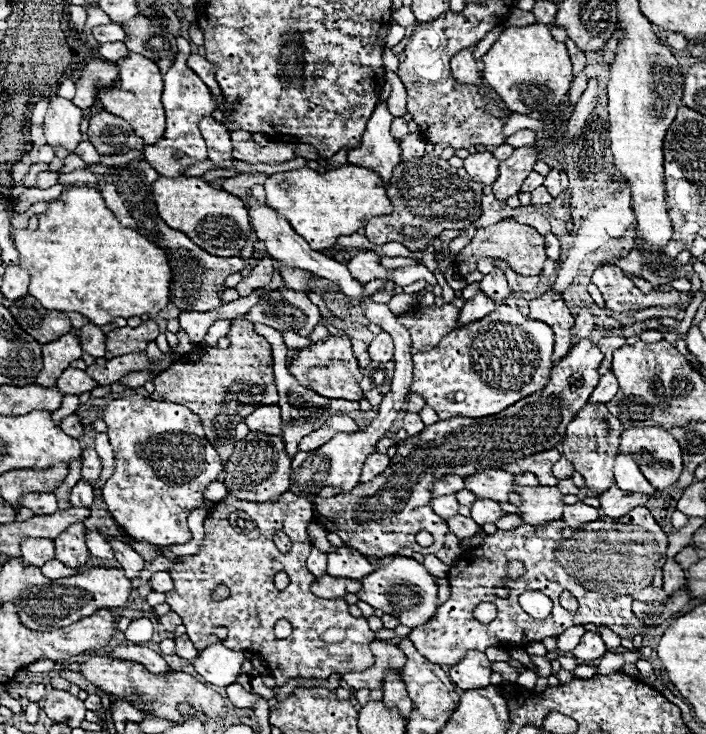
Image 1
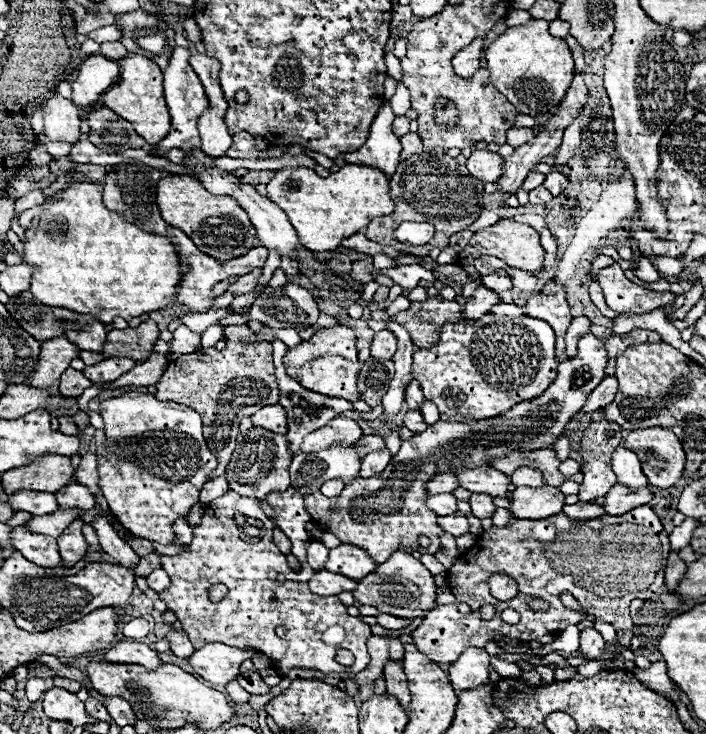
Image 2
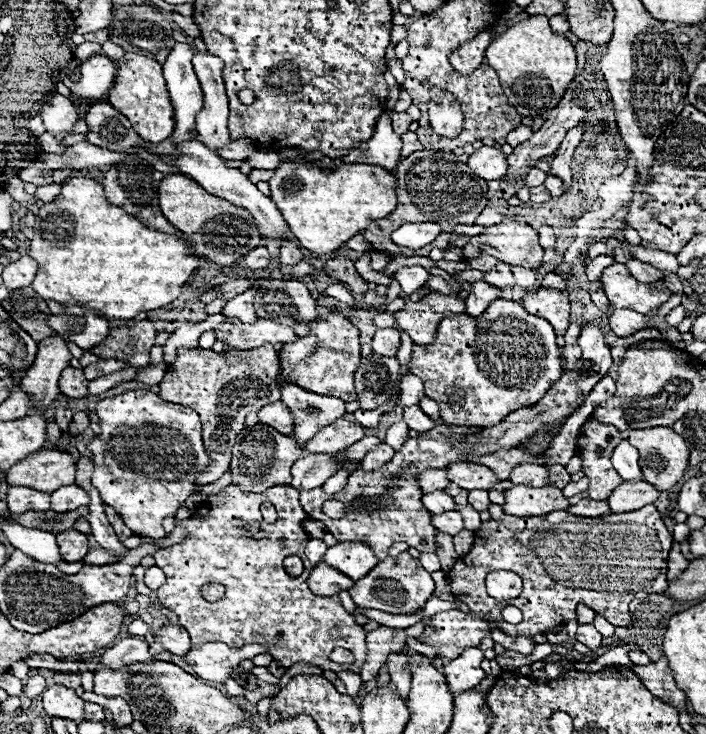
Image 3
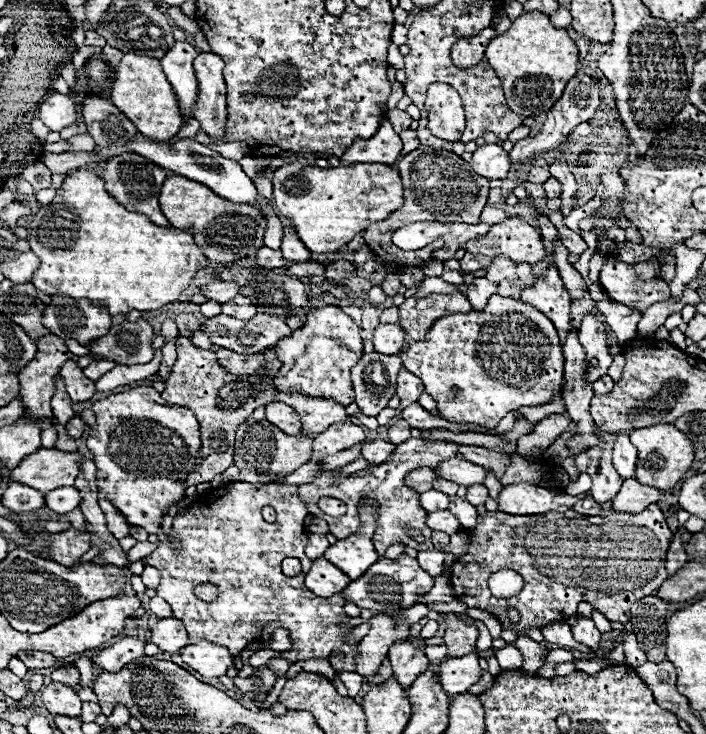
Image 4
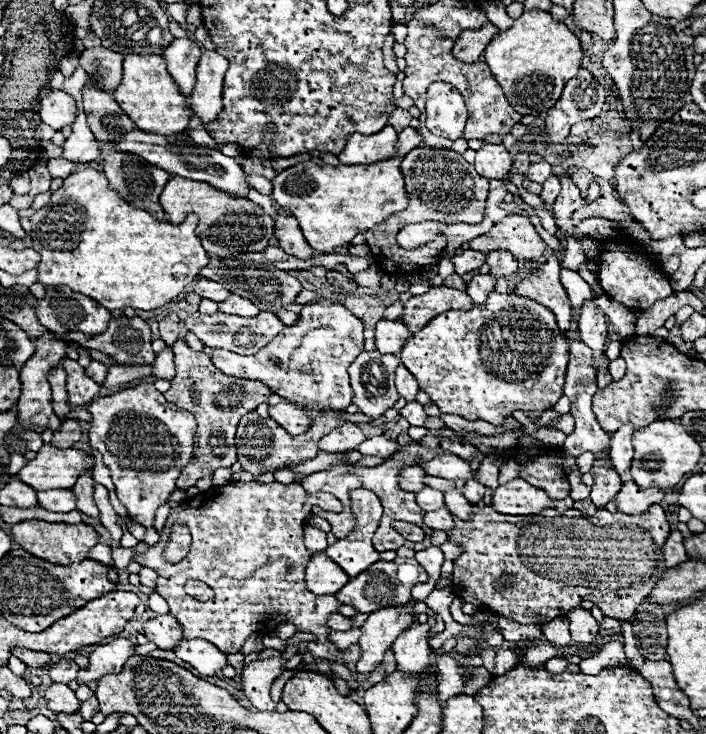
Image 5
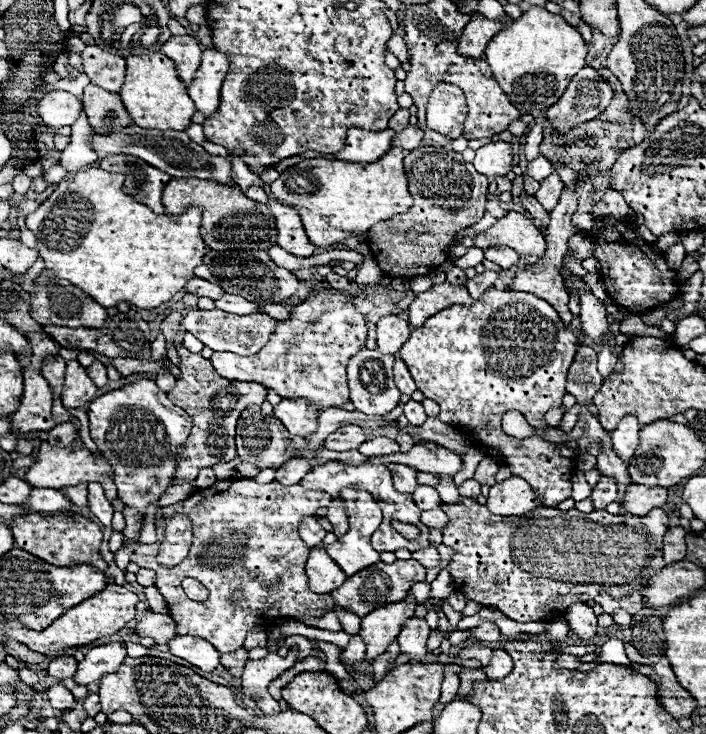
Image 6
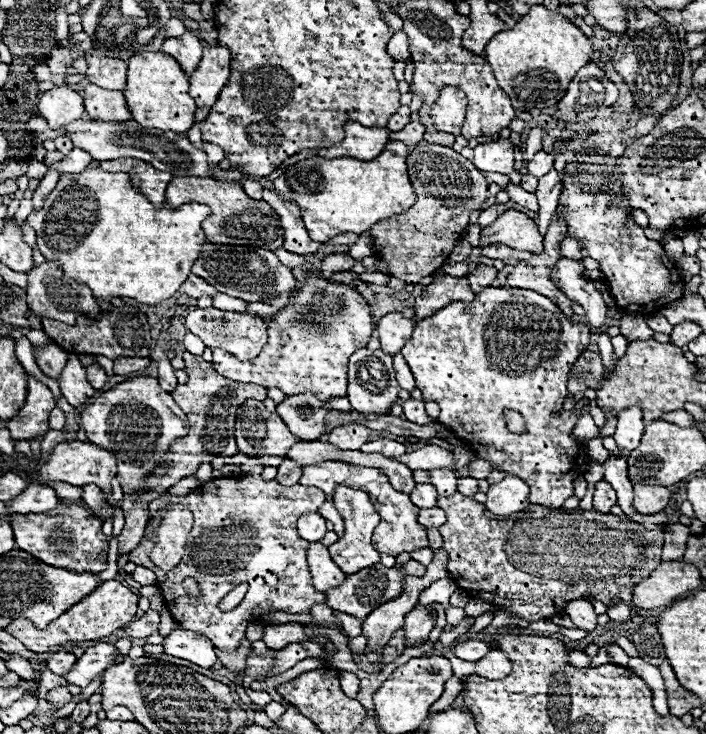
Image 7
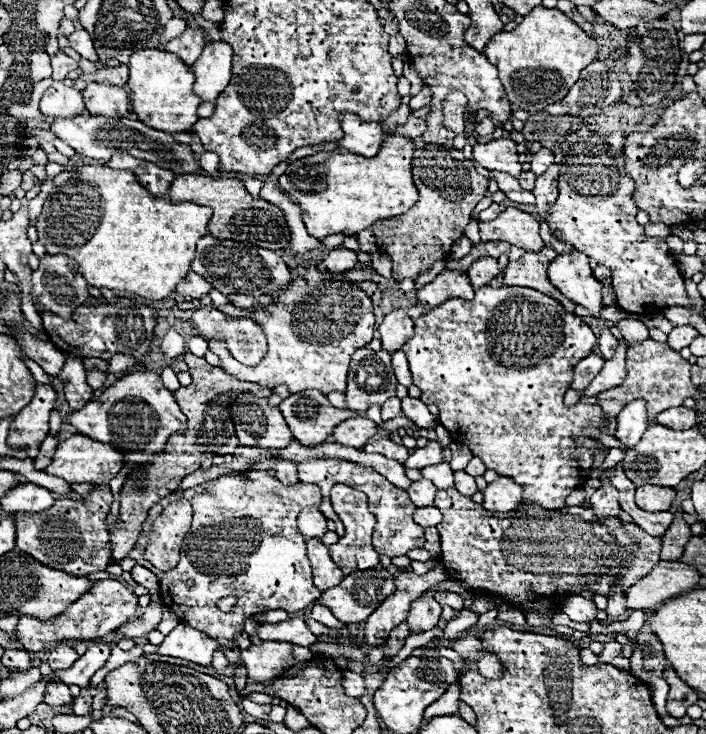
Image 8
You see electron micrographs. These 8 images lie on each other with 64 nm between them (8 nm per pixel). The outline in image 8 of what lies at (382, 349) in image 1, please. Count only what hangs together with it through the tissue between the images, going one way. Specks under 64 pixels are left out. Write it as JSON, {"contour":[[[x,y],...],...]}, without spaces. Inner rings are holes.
{"contour":[[[400,308],[400,310],[394,310],[394,312],[384,316],[384,322],[380,324],[378,332],[380,332],[382,348],[388,352],[396,352],[412,336],[414,322],[406,314],[406,308]]]}

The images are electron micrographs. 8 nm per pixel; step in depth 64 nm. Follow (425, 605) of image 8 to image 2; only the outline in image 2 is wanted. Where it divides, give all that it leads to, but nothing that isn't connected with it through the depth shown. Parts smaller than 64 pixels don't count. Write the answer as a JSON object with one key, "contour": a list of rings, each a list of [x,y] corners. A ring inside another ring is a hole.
{"contour":[[[386,664],[384,668],[384,678],[386,678],[386,694],[398,698],[402,708],[408,708],[410,704],[410,692],[408,692],[408,682],[404,676],[402,664]]]}

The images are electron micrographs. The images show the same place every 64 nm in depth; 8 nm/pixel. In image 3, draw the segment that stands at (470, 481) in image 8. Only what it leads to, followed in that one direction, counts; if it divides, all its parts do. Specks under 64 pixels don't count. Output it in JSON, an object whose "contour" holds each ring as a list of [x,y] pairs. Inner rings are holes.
{"contour":[[[470,490],[468,492],[468,502],[472,504],[472,508],[476,512],[486,512],[492,504],[490,498],[488,498],[488,492],[484,492],[484,490]]]}

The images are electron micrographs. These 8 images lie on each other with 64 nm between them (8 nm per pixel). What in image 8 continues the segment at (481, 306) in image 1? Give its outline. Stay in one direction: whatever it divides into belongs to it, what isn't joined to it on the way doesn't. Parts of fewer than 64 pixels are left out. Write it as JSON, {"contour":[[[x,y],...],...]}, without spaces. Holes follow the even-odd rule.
{"contour":[[[484,256],[484,258],[478,258],[470,270],[468,270],[468,278],[470,278],[470,284],[474,286],[474,290],[486,286],[492,278],[496,278],[500,272],[498,268],[498,262],[496,258],[490,258],[490,256]]]}

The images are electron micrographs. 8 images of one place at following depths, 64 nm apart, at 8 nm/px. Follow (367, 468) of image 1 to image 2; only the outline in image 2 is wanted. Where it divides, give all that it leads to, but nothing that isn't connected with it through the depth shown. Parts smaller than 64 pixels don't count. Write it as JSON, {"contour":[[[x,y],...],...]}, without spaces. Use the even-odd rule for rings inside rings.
{"contour":[[[384,448],[384,450],[380,450],[380,452],[370,452],[370,454],[366,454],[364,456],[364,460],[362,460],[362,470],[360,470],[360,476],[362,478],[370,478],[370,476],[374,476],[374,474],[380,474],[386,466],[388,466],[388,462],[390,462],[390,452]]]}

